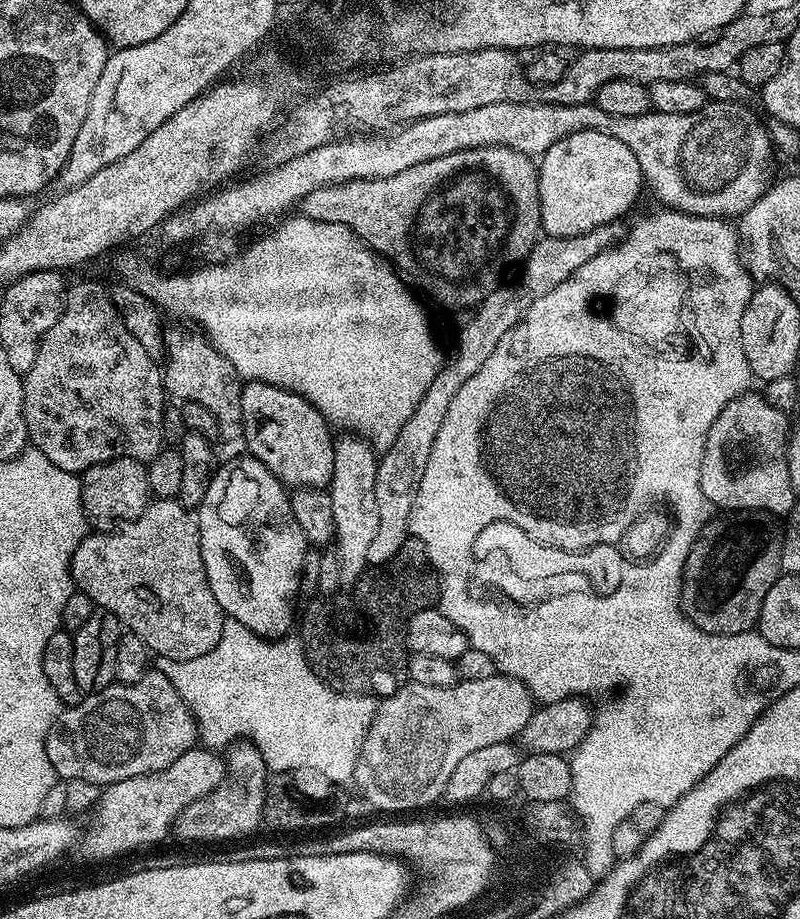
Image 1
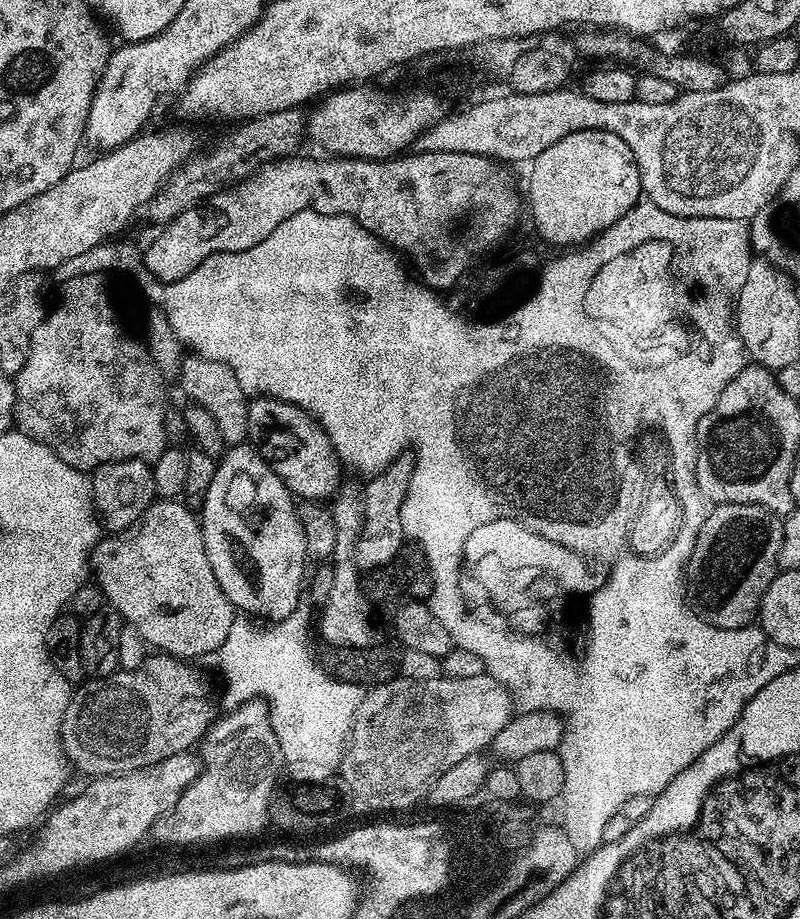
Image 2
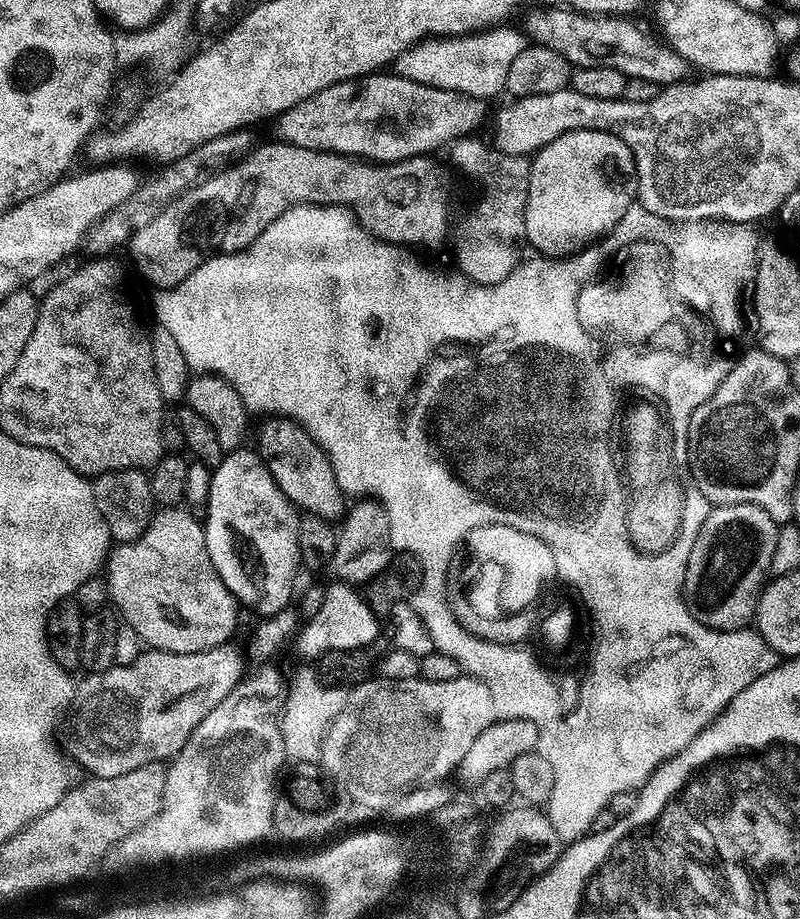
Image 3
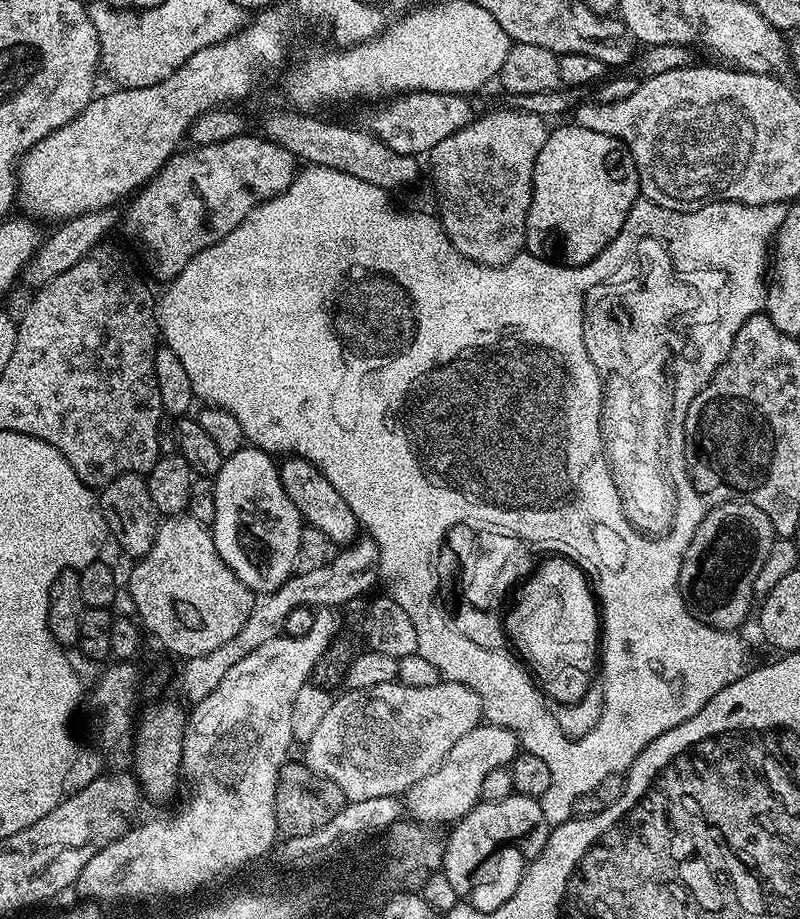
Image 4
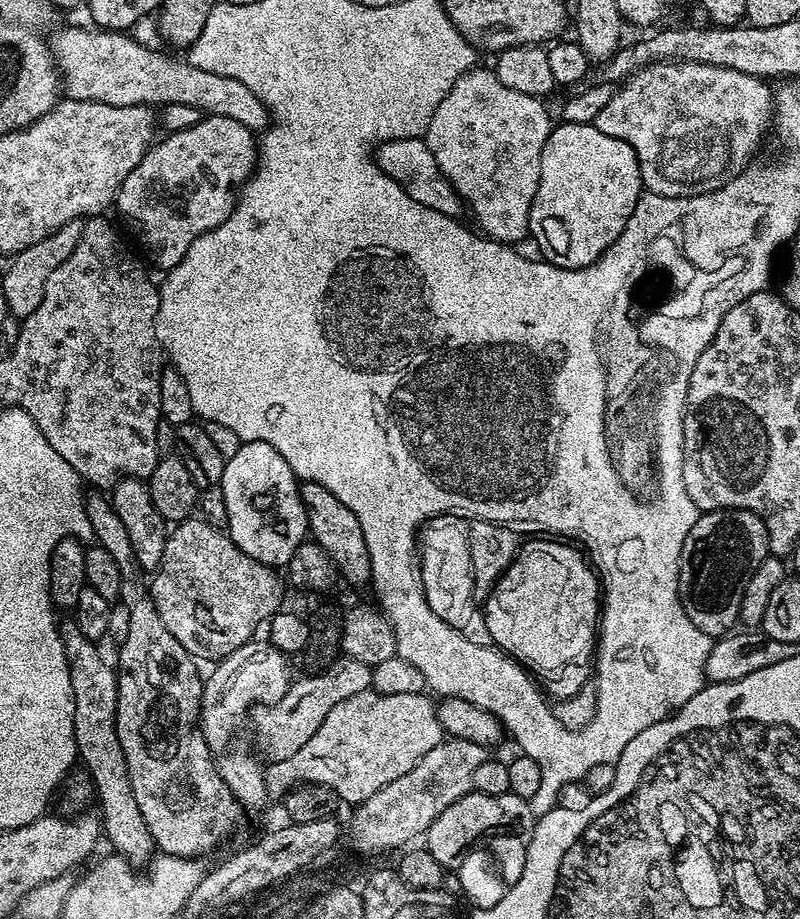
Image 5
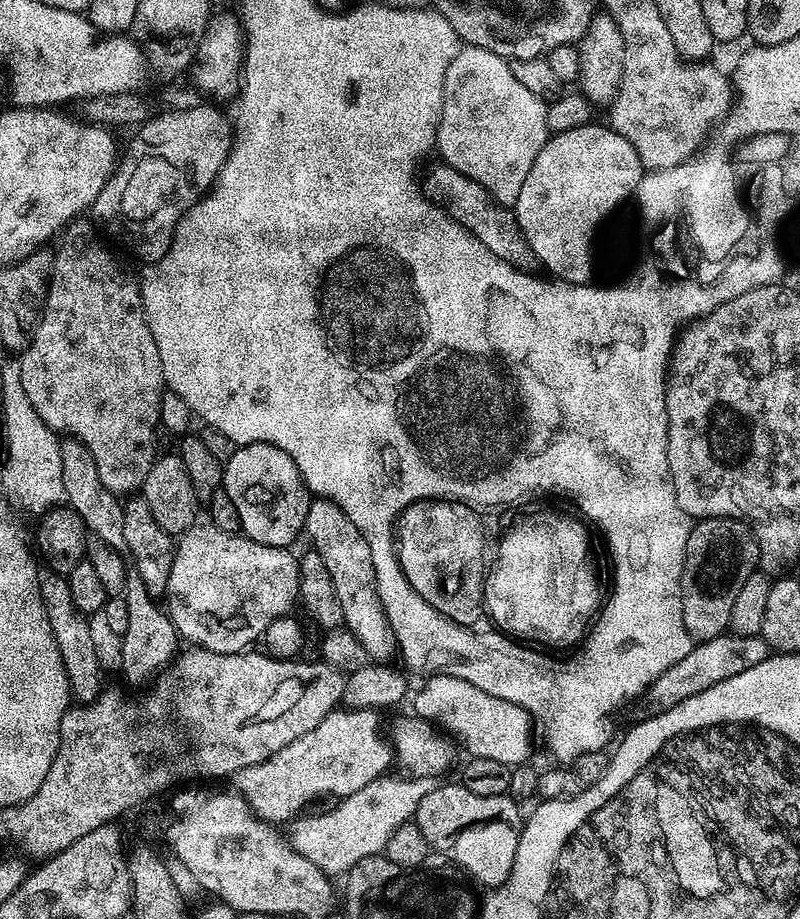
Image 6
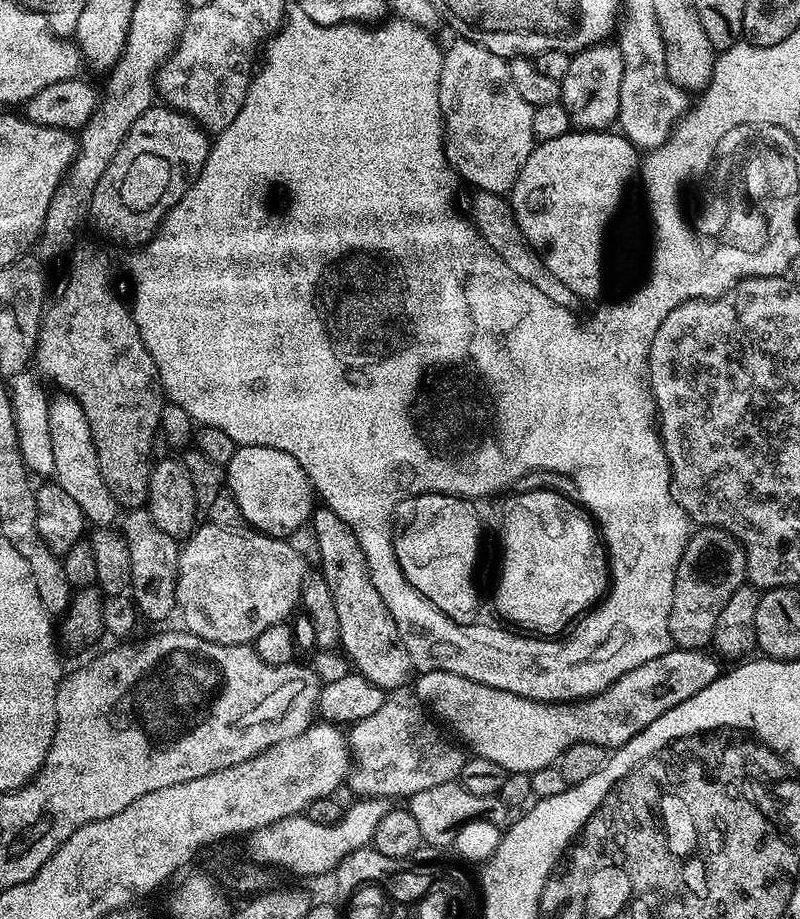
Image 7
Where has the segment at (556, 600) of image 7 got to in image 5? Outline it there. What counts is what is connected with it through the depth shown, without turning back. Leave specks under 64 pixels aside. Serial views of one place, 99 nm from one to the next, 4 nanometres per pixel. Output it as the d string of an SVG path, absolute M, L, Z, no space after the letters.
M560 538L536 539L540 540L519 549L482 604L492 644L532 674L536 666L552 668L594 654L597 633L588 632L576 640L576 624L584 628L588 620L597 619L602 612L602 584L585 553Z

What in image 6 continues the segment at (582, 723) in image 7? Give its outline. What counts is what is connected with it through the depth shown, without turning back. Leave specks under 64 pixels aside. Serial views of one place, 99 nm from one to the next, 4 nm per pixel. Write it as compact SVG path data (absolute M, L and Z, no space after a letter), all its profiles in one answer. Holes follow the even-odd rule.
M725 634L718 638L701 640L678 662L661 674L650 689L650 697L657 709L672 708L686 698L694 698L694 694L702 694L702 690L710 690L710 686L718 686L726 678L734 678L734 674L742 674L742 670L750 670L750 666L758 666L770 654L768 643L764 637L737 636ZM430 676L424 685L411 697L412 708L417 717L439 726L461 749L468 751L469 757L490 758L509 766L525 763L532 748L534 721L526 710L506 702L506 698L494 698L478 686L470 686L462 678L453 676Z

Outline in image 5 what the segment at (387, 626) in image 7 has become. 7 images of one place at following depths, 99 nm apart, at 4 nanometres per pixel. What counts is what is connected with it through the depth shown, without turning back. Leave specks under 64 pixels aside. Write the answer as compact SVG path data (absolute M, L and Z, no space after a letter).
M304 482L300 484L300 497L306 510L308 519L308 531L311 539L334 562L337 573L344 576L352 584L367 585L372 578L372 567L370 566L370 550L366 546L366 538L362 538L362 526L358 526L358 518L354 510L342 506L326 486L318 486L318 482Z

